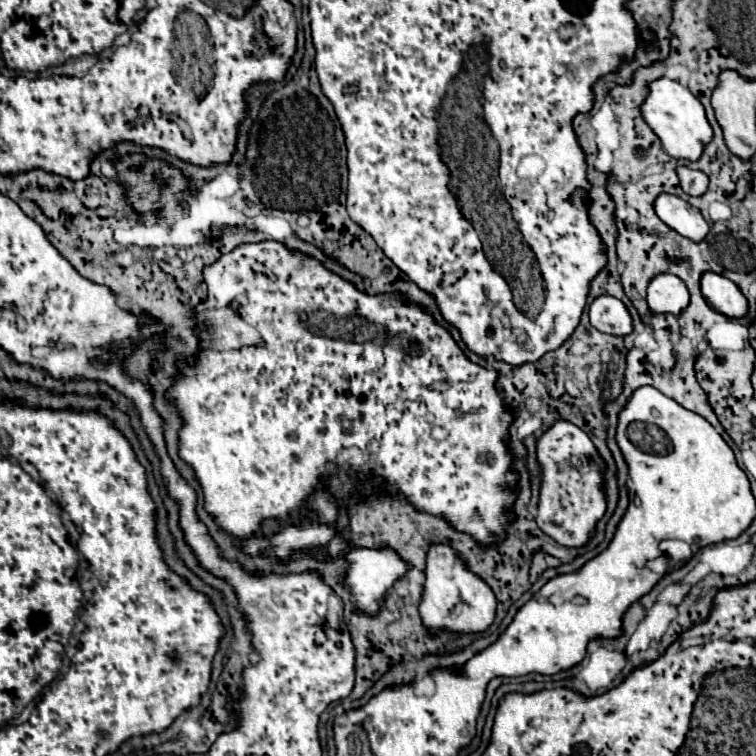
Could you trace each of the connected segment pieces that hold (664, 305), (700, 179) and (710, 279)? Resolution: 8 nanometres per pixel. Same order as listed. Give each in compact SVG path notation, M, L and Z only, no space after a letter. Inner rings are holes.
M672 273L654 277L648 285L648 307L654 313L680 315L690 303L690 293L684 281Z
M678 167L676 169L678 179L680 179L680 187L692 195L692 197L700 197L708 191L708 175L702 171L694 171L690 167Z
M704 273L700 283L704 299L718 313L730 319L742 319L748 315L748 299L742 295L740 289L736 289L736 283L716 273Z

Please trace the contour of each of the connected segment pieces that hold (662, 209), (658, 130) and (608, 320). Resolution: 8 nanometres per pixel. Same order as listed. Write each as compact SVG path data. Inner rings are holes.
M660 195L656 199L656 215L668 225L672 227L674 231L678 231L680 235L700 243L708 231L710 231L710 225L706 223L706 219L702 217L702 213L692 207L690 203L686 203L684 199L676 197L676 195Z
M666 77L650 83L650 95L642 105L644 121L650 125L650 129L660 137L662 147L672 155L674 159L686 159L686 161L698 161L704 153L704 147L712 141L714 131L706 119L702 103L678 81L670 81Z
M600 295L590 305L590 323L608 335L628 335L632 333L632 317L626 309L626 305L612 297L612 295Z

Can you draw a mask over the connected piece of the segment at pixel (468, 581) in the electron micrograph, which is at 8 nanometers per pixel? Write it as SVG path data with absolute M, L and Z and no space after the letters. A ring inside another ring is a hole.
M432 545L426 563L426 585L420 603L422 623L428 631L448 631L456 635L482 633L496 617L496 597L480 577L466 569L464 561L448 545Z

